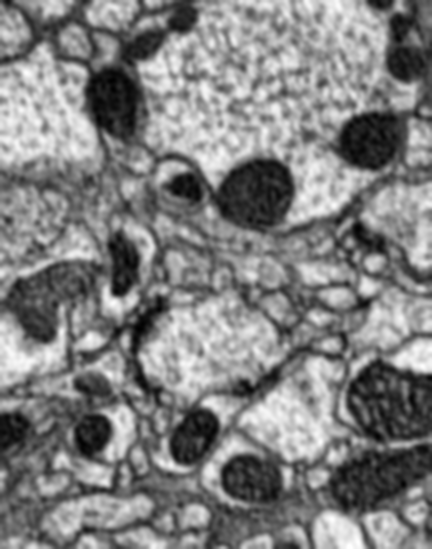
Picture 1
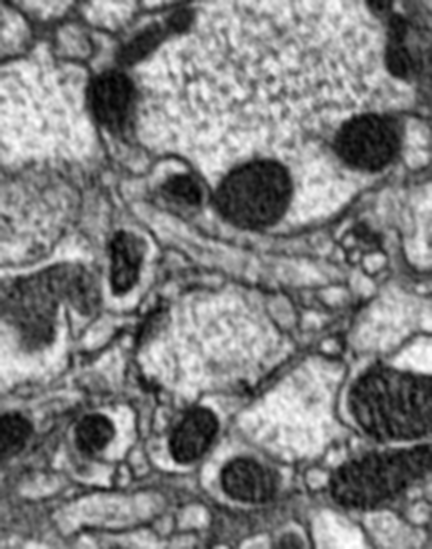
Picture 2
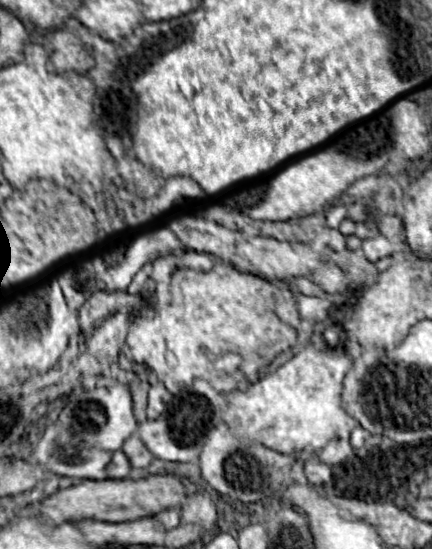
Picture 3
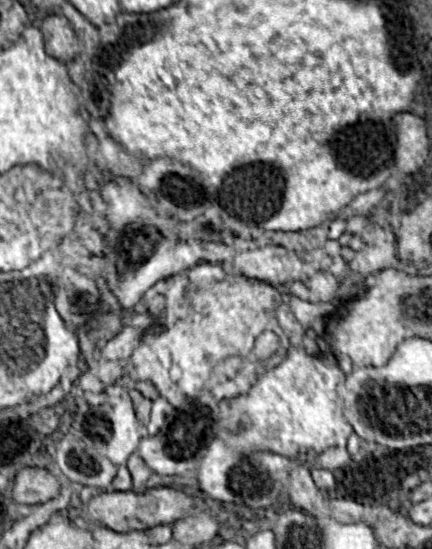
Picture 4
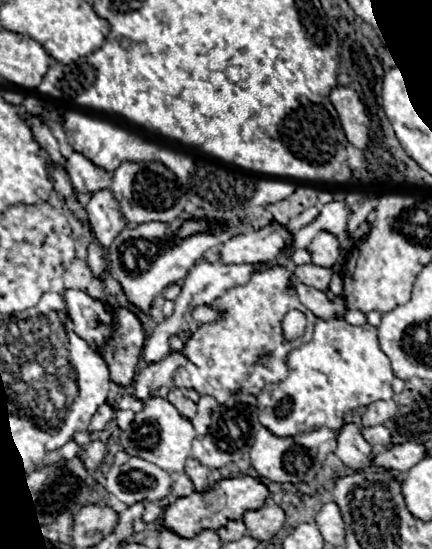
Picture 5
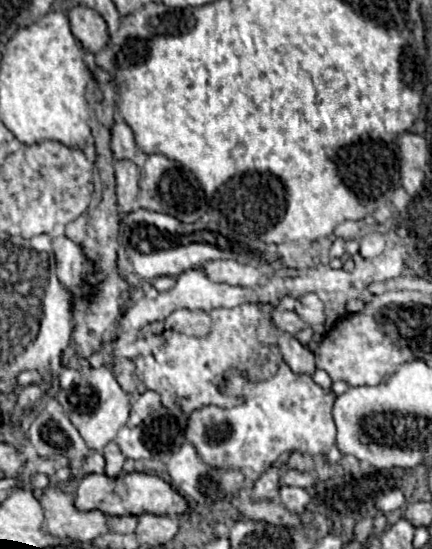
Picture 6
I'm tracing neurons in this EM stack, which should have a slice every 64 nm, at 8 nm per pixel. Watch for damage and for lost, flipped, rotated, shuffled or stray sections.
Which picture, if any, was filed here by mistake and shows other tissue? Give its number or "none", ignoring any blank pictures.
none

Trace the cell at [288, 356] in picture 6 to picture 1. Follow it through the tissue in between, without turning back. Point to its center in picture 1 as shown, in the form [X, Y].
[276, 304]

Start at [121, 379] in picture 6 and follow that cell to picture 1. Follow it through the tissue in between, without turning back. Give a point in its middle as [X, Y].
[147, 437]

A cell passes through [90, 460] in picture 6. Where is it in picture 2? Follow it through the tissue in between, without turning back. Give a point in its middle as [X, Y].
[124, 476]

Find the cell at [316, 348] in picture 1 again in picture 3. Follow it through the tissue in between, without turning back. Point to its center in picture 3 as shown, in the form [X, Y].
[334, 338]

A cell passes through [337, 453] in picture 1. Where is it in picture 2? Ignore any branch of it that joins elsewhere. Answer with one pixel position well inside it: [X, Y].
[335, 459]

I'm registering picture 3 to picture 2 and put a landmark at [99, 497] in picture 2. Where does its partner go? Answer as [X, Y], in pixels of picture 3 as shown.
[89, 489]

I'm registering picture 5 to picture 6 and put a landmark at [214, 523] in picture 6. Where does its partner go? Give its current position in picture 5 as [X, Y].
[314, 493]

